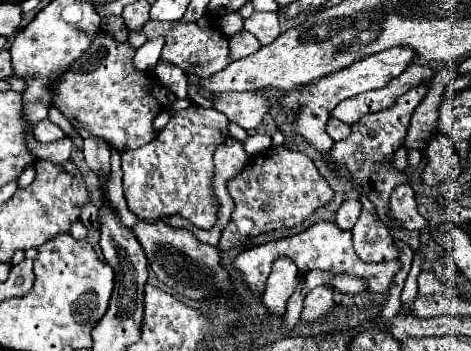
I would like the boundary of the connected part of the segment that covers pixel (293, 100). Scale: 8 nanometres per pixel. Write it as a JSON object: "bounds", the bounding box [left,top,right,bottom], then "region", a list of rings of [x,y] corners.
{"bounds":[278,48,414,152],"region":[[[390,48],[390,50],[382,50],[380,54],[372,54],[368,58],[362,58],[354,64],[350,64],[348,68],[342,68],[334,74],[322,76],[316,82],[310,82],[302,88],[296,88],[292,92],[286,92],[278,98],[278,104],[284,108],[284,112],[288,116],[294,118],[294,130],[296,134],[304,136],[318,152],[328,152],[328,148],[334,144],[334,140],[328,136],[326,132],[326,122],[330,118],[330,112],[336,108],[336,104],[340,104],[346,98],[352,98],[354,94],[360,92],[368,92],[368,90],[378,90],[384,84],[388,84],[392,78],[400,76],[406,66],[414,60],[414,52],[408,48]]]}

